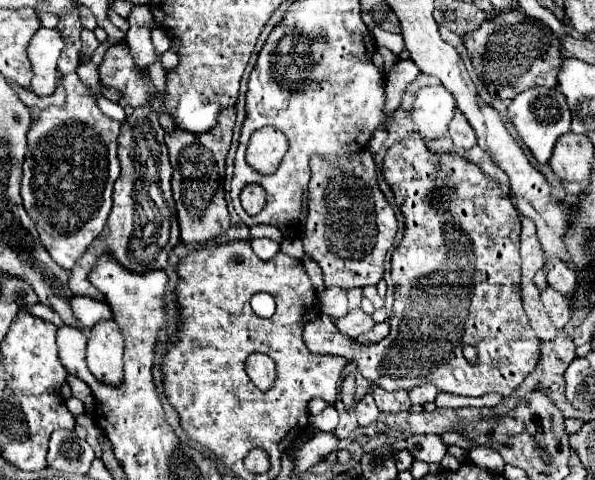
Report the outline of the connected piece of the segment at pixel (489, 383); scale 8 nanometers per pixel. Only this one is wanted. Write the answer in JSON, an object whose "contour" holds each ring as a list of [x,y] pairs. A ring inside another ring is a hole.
{"contour":[[[419,133],[407,135],[385,153],[383,177],[389,183],[395,203],[405,217],[403,239],[391,257],[395,285],[393,317],[389,321],[391,333],[379,343],[361,345],[355,339],[341,335],[341,331],[337,331],[333,325],[333,319],[321,313],[317,319],[305,325],[303,337],[307,347],[313,353],[343,355],[359,367],[367,381],[381,385],[387,391],[409,391],[415,385],[433,383],[439,391],[465,397],[481,397],[487,393],[511,395],[521,385],[525,375],[539,363],[541,341],[531,329],[521,303],[521,219],[509,201],[509,191],[483,175],[479,167],[469,163],[465,157],[433,153],[423,143]],[[465,345],[473,345],[477,349],[477,363],[469,363],[463,357]]]}

